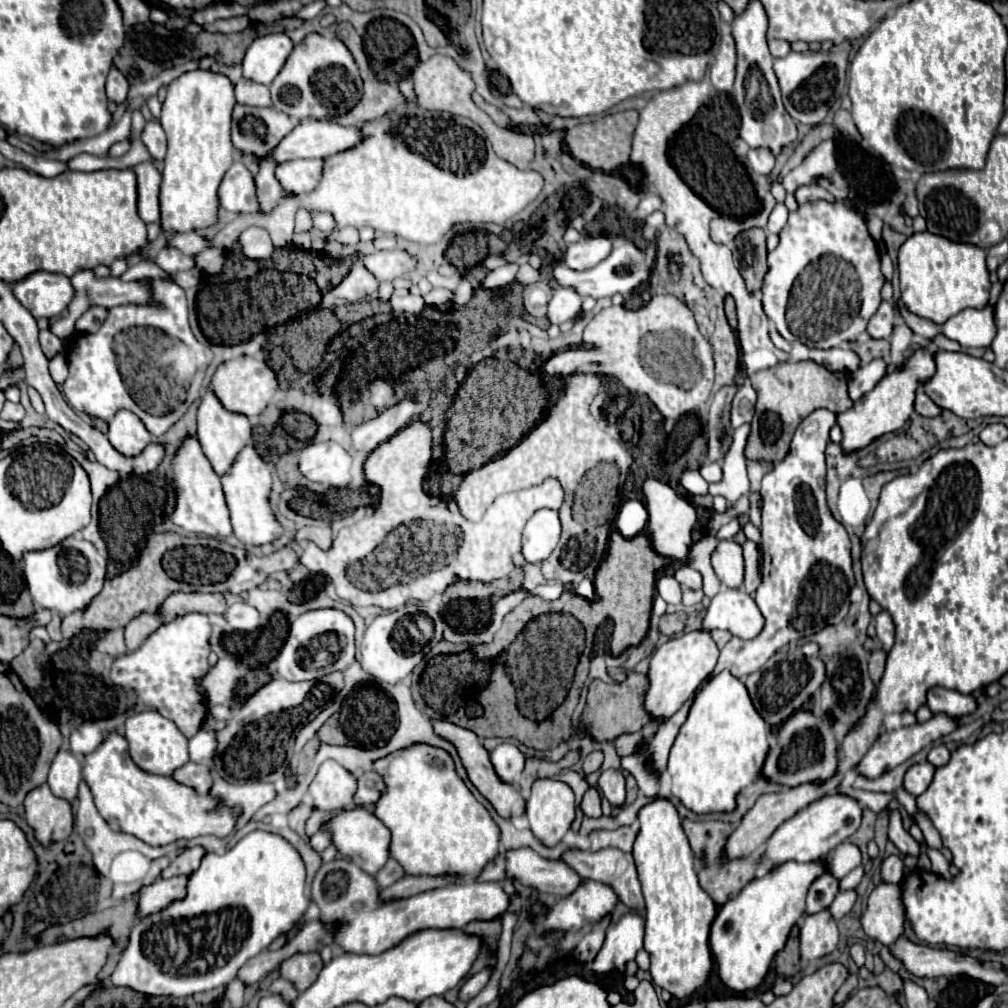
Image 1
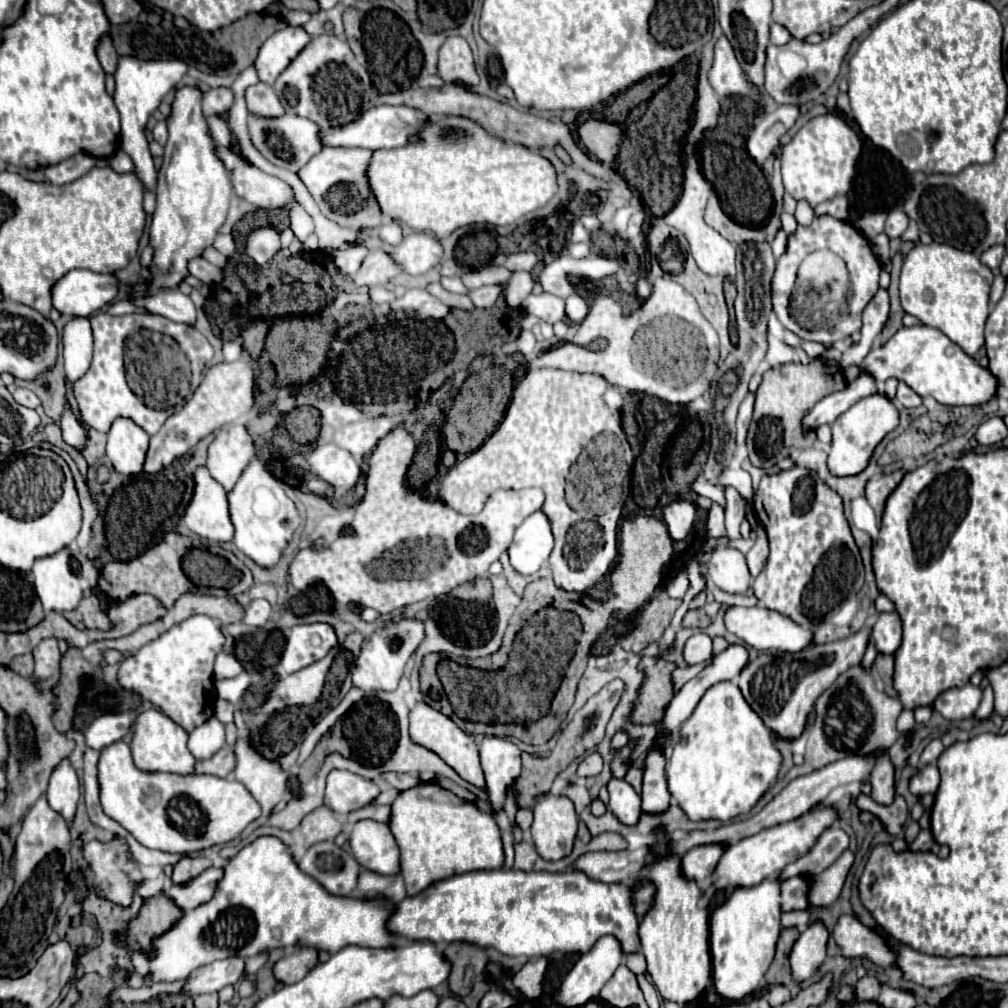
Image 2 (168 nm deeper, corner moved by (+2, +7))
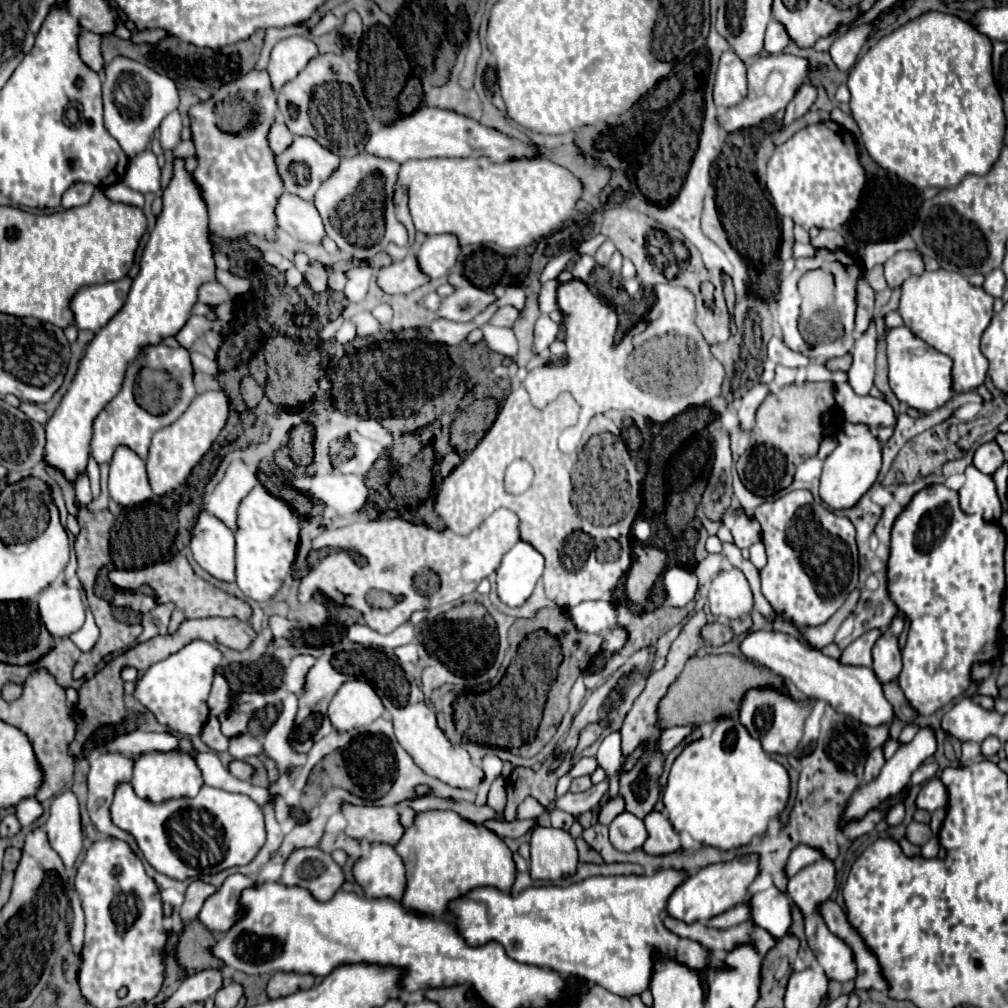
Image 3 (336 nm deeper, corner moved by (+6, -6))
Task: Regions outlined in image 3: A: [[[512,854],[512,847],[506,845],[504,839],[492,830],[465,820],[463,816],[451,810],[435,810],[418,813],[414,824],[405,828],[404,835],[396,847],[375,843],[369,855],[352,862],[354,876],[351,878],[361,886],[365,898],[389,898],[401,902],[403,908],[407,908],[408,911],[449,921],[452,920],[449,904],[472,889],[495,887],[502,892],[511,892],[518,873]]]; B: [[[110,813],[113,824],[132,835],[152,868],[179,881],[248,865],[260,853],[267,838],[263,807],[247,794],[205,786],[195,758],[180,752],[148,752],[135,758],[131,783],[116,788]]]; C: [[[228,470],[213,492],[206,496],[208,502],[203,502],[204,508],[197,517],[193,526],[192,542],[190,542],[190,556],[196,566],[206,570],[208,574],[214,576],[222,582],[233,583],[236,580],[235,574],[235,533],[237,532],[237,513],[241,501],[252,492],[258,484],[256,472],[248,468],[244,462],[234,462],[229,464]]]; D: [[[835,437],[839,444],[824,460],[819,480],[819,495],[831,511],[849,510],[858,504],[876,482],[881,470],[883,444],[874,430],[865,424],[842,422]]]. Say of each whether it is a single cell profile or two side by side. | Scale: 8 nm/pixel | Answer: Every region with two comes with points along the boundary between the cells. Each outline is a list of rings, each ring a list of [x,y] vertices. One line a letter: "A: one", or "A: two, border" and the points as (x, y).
A: two, border (395, 847), (395, 852), (404, 864), (406, 879), (401, 901)
B: two, border (131, 783), (131, 788), (139, 797), (155, 803), (177, 797), (193, 797), (204, 786)
C: two, border (204, 509), (217, 517), (233, 534)
D: one

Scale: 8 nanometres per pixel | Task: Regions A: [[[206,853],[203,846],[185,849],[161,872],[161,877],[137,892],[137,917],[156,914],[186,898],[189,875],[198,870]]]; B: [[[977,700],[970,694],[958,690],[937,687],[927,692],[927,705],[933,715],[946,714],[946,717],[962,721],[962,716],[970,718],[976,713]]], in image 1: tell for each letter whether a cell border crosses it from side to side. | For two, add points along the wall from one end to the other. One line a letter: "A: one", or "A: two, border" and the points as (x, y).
A: two, border (161, 877), (167, 878), (180, 874), (188, 877)
B: one

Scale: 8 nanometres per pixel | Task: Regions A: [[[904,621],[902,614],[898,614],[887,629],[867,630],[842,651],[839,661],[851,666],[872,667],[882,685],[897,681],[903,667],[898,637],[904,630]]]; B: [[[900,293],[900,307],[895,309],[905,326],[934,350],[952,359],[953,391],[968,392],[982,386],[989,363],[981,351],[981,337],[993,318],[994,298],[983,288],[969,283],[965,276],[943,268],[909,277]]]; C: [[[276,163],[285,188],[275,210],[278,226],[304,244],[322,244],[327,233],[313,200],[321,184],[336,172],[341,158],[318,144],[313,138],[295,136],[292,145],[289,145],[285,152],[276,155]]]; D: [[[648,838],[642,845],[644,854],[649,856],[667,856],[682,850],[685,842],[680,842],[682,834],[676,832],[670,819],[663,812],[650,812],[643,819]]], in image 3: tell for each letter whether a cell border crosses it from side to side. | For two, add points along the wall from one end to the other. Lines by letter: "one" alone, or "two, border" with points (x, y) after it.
A: two, border (882, 630), (881, 636), (872, 647), (872, 666)
B: one
C: two, border (285, 191), (299, 197), (312, 202)
D: one

